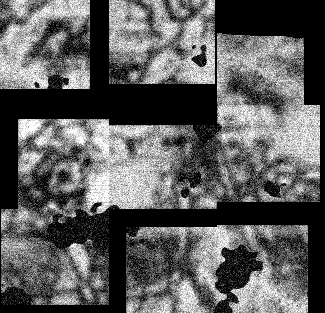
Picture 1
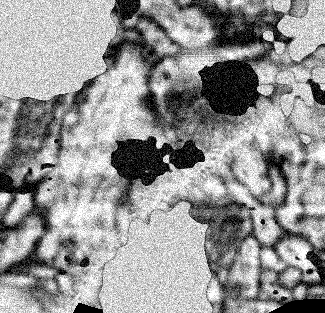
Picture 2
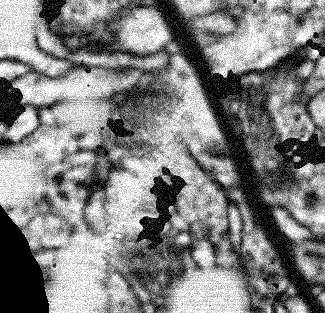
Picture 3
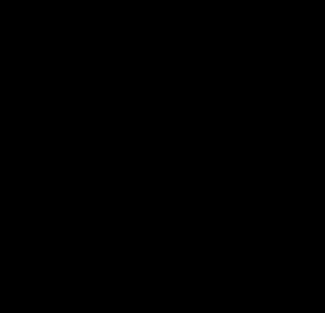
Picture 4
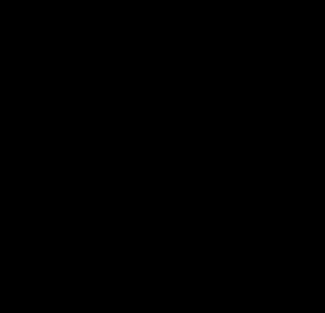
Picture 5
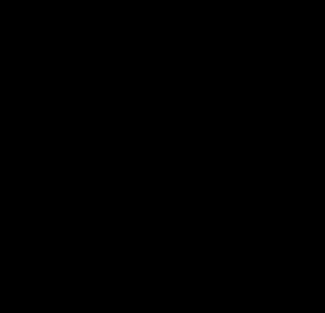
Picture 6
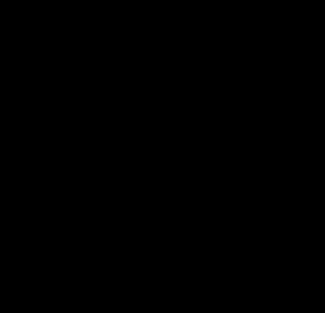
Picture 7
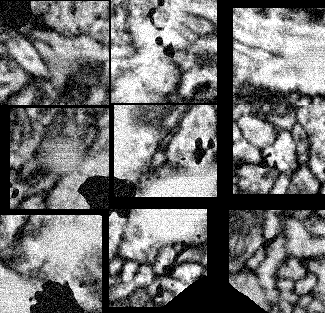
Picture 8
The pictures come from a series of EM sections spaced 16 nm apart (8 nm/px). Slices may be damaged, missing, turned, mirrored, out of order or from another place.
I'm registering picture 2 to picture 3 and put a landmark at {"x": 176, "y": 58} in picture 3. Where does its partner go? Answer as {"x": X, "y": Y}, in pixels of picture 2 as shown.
{"x": 169, "y": 60}

